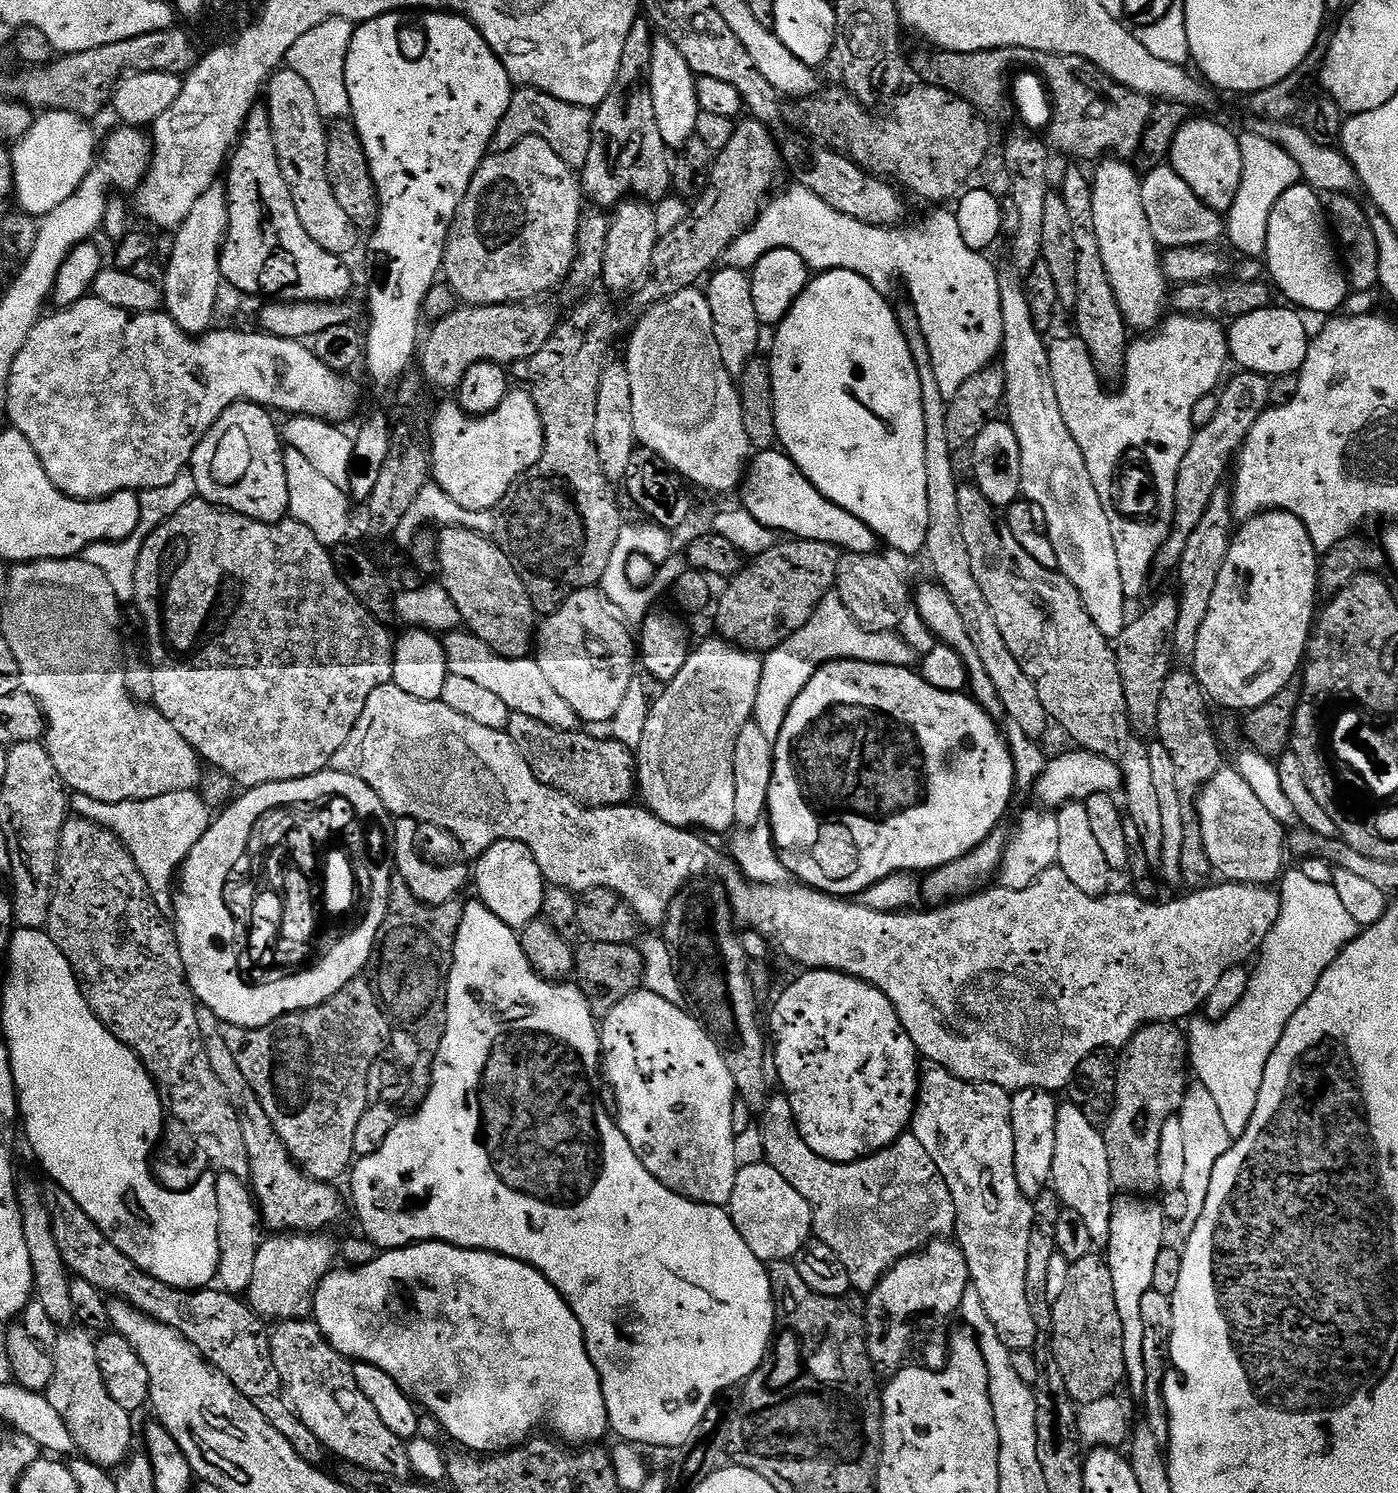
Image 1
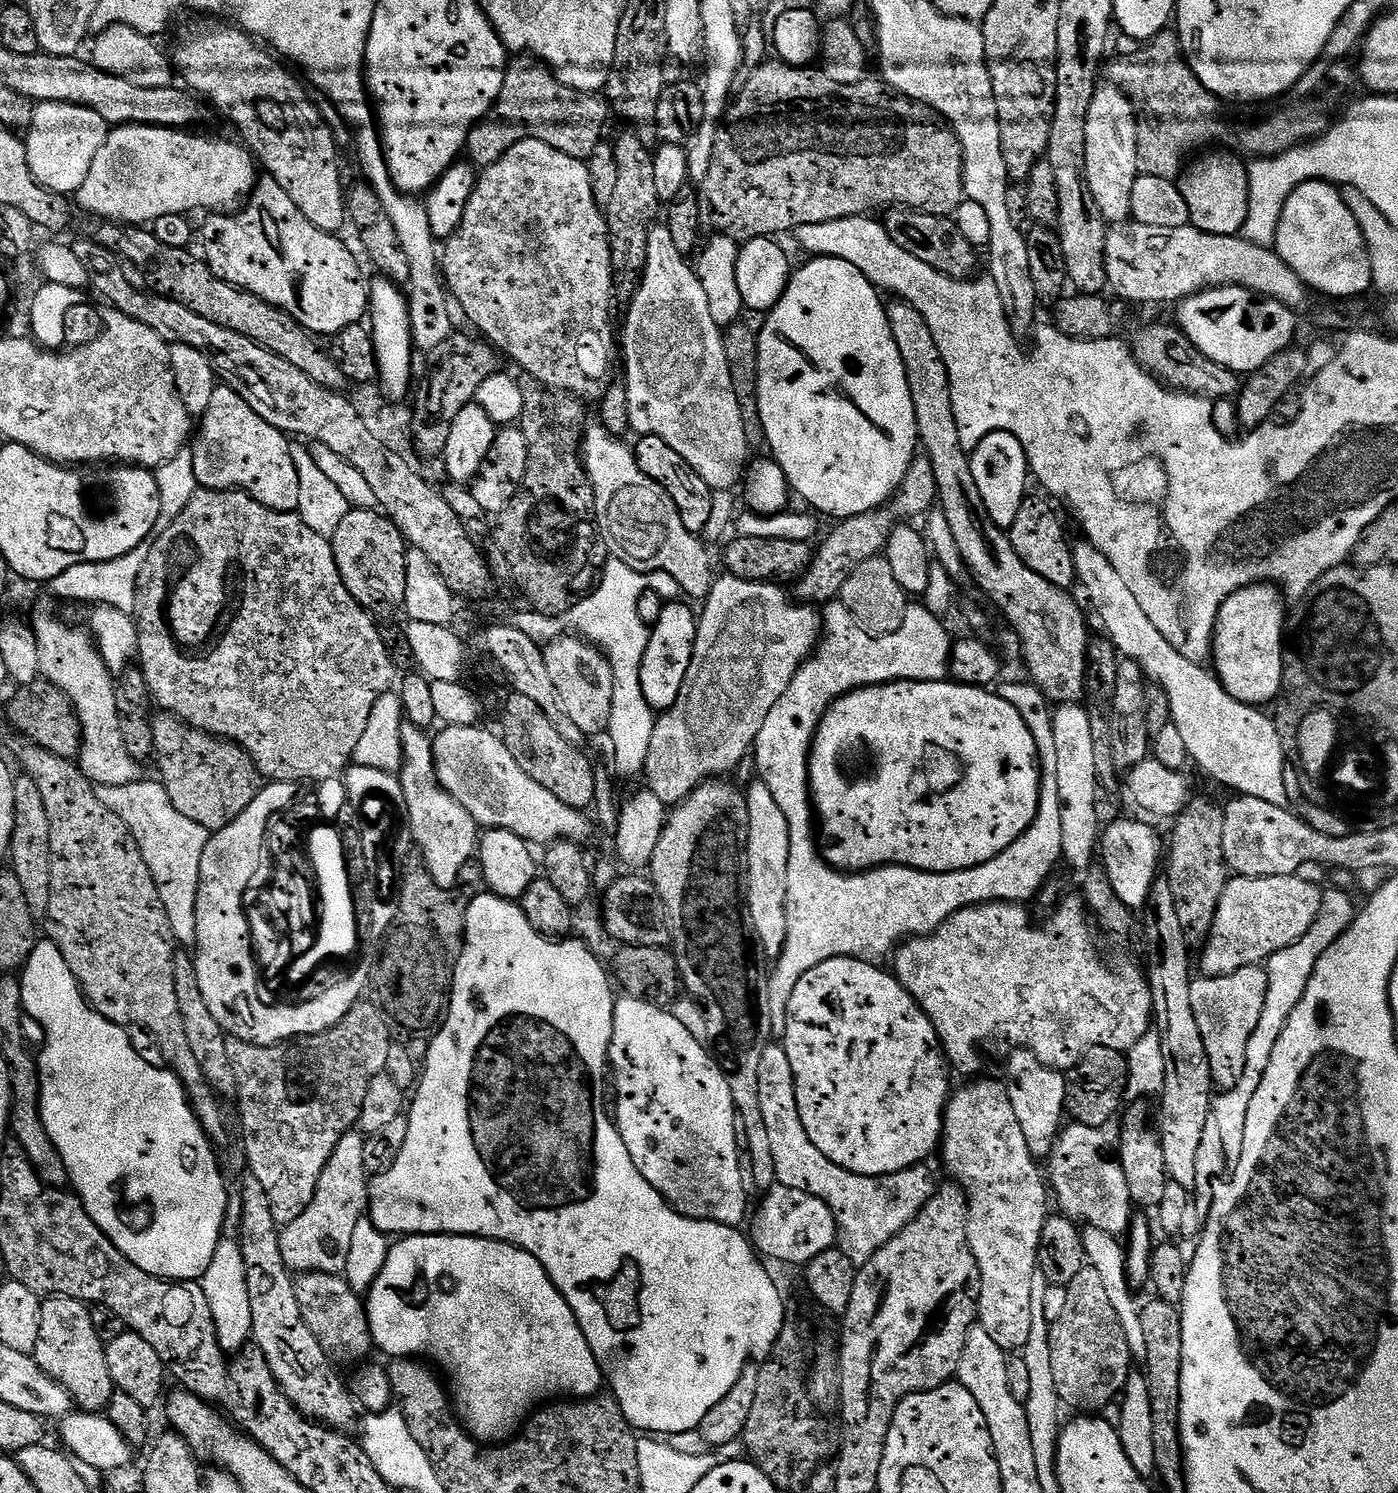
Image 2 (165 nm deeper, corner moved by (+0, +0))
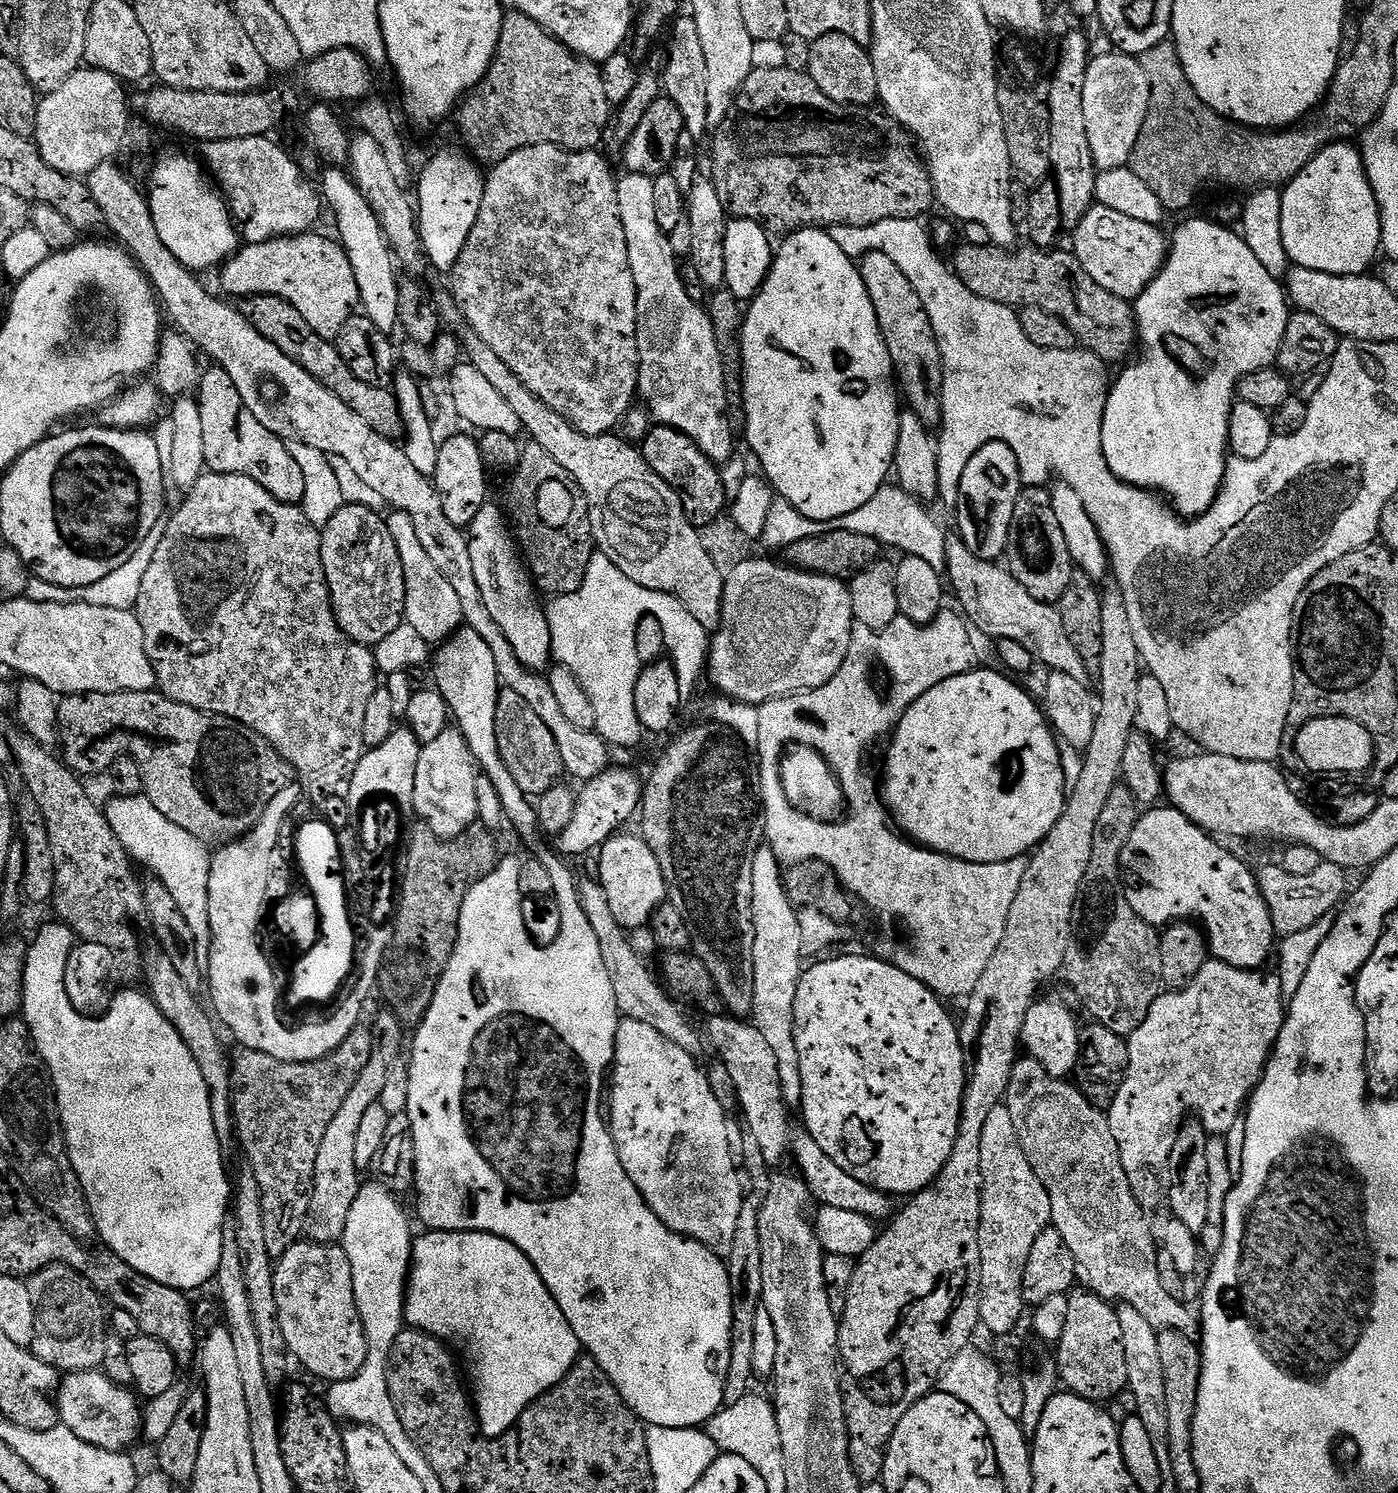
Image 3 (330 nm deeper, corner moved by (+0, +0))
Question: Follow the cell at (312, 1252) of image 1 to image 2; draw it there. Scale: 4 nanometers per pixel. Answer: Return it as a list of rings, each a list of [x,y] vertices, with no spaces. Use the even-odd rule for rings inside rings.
[[[359,1130],[344,1135],[342,1142],[334,1146],[334,1154],[330,1154],[330,1162],[326,1170],[322,1170],[322,1178],[318,1178],[310,1206],[306,1206],[306,1210],[302,1210],[302,1215],[294,1218],[294,1222],[283,1225],[280,1234],[282,1258],[293,1273],[343,1273],[346,1258],[350,1258],[354,1226],[365,1219],[368,1207],[370,1176],[364,1170],[365,1139],[364,1133]]]

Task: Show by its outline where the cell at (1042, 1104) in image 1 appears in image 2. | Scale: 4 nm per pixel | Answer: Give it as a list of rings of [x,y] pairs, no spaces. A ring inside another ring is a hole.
[[[1016,1050],[1011,1055],[1006,1077],[1010,1106],[1014,1106],[1014,1114],[1022,1125],[1022,1134],[1026,1137],[1030,1154],[1035,1158],[1046,1158],[1052,1152],[1056,1137],[1060,1135],[1066,1120],[1064,1103],[1068,1082],[1065,1073],[1046,1066],[1033,1052]]]

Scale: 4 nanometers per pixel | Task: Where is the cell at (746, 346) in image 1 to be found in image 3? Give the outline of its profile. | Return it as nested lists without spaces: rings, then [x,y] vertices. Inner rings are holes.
[[[677,159],[671,165],[670,173],[677,180],[678,186],[686,194],[686,215],[691,225],[692,255],[690,261],[698,270],[698,275],[708,290],[724,288],[726,278],[726,252],[724,235],[729,217],[726,215],[722,202],[714,190],[711,179],[696,180],[696,164],[692,160]]]

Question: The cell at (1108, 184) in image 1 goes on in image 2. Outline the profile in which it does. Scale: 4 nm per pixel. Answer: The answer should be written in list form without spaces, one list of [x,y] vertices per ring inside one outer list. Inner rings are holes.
[[[1108,82],[1097,87],[1086,114],[1086,182],[1106,222],[1124,222],[1132,214],[1132,190],[1138,175],[1136,112],[1128,95]]]

